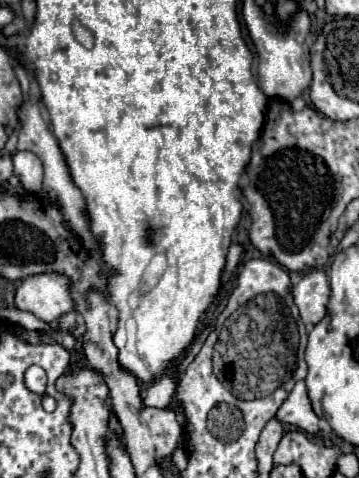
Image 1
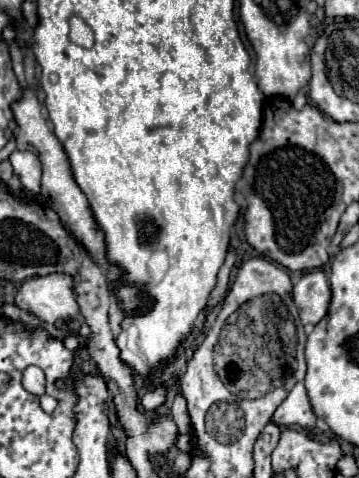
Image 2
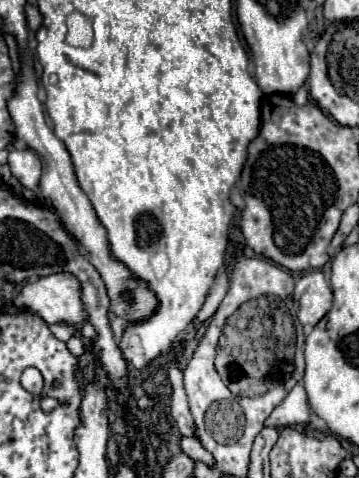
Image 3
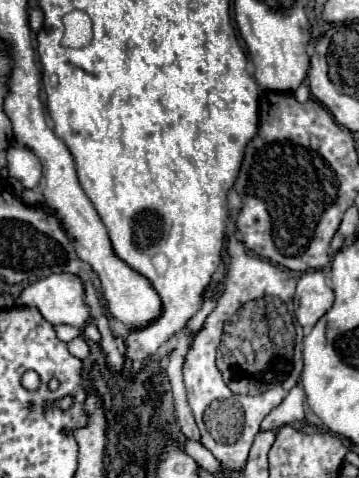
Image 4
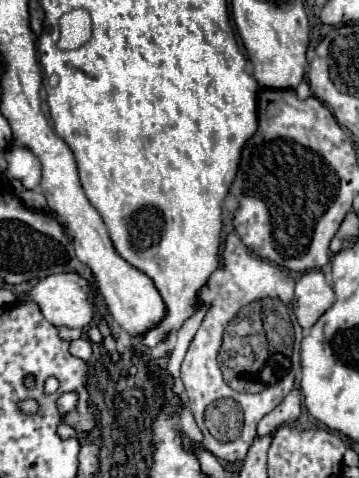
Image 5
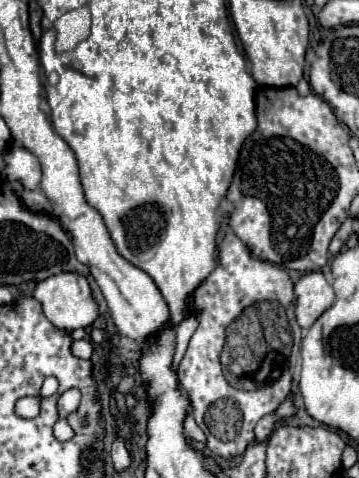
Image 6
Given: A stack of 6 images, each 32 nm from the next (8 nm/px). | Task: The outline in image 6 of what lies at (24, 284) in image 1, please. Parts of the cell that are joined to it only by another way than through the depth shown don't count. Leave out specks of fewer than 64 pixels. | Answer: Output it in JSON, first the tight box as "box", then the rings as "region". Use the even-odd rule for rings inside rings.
{"box":[32,272,98,330],"region":[[[62,272],[62,274],[54,274],[42,282],[36,284],[32,298],[36,298],[42,304],[44,316],[56,326],[56,328],[64,328],[64,330],[76,330],[76,328],[86,328],[90,326],[96,316],[98,316],[98,306],[92,298],[90,292],[90,284],[84,276],[74,274],[74,272]]]}

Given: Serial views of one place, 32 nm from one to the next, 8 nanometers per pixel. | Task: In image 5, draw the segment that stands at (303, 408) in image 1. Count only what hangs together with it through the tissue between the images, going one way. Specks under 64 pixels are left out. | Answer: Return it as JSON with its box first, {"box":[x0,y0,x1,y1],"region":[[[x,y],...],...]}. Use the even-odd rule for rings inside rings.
{"box":[258,388,302,436],"region":[[[294,388],[280,406],[276,406],[270,414],[266,414],[260,424],[258,424],[258,436],[276,432],[278,426],[282,424],[290,424],[296,422],[302,416],[302,392],[298,388]]]}

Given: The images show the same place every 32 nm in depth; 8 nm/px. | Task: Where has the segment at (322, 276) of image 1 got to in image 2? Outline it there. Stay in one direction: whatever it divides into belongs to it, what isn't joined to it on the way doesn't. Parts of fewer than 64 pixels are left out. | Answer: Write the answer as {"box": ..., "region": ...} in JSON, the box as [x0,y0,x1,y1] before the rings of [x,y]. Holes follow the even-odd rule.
{"box":[294,270,330,324],"region":[[[312,270],[294,286],[294,304],[300,310],[302,324],[318,324],[330,304],[330,284],[322,270]]]}

